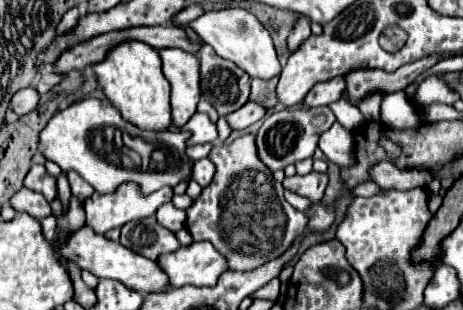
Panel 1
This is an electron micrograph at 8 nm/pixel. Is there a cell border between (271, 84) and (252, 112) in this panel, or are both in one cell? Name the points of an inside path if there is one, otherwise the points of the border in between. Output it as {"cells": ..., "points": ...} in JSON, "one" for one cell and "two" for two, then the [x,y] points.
{"cells":"two","points":[[250,100],[254,101],[255,103],[260,103],[262,106],[268,108]]}

